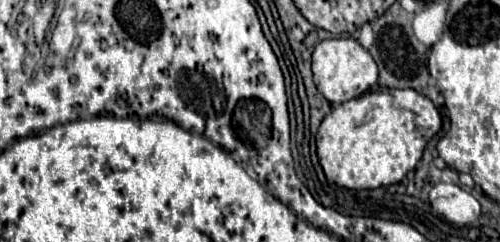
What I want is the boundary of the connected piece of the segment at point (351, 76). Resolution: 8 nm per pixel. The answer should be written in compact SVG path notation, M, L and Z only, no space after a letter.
M331 38L315 46L313 52L313 76L317 90L331 102L341 104L357 98L377 86L377 64L355 38Z

